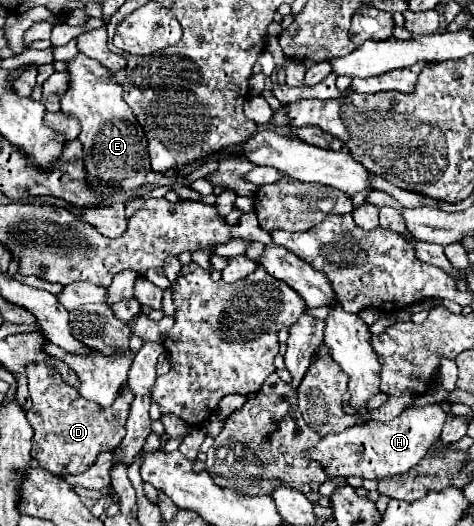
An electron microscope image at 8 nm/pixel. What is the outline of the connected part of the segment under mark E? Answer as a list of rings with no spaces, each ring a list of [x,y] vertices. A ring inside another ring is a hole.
[[[77,54],[67,64],[71,86],[61,98],[61,112],[65,112],[65,116],[75,116],[81,124],[79,140],[83,144],[89,188],[93,188],[101,196],[123,190],[121,180],[129,180],[131,184],[137,182],[143,188],[147,174],[151,172],[147,138],[131,108],[123,100],[121,86],[109,78],[107,68],[103,68],[97,60],[87,58],[85,54]]]

